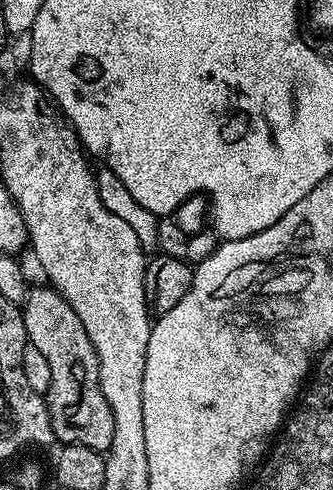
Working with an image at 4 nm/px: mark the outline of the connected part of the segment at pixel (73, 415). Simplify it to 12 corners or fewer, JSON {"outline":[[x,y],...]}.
{"outline":[[31,287],[29,347],[52,369],[44,395],[59,445],[112,446],[98,355],[57,288]]}

